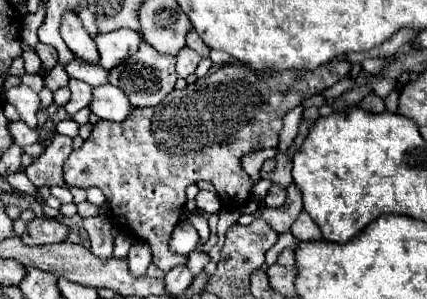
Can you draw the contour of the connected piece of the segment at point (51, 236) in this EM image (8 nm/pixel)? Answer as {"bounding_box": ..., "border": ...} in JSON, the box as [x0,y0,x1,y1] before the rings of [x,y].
{"bounding_box":[20,218,70,244],"border":[[[34,218],[28,222],[28,230],[20,236],[24,244],[54,244],[64,242],[68,238],[70,228],[54,218]]]}

